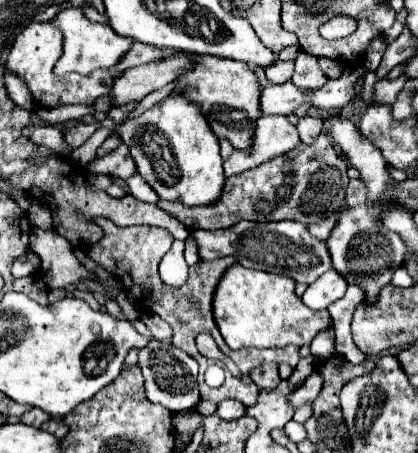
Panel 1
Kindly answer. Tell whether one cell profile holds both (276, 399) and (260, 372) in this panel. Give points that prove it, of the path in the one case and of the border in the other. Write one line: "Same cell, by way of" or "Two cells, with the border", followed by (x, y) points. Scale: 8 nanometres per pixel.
Two cells, with the border (259, 390), (272, 390), (273, 388), (275, 388), (275, 386), (278, 386), (280, 384), (281, 380)

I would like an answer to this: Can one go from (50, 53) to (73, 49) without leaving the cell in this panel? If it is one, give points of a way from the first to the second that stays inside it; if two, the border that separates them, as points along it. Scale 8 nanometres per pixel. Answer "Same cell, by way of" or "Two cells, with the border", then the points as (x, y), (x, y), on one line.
Two cells, with the border (55, 25), (61, 31), (63, 40), (63, 53), (54, 69), (55, 74), (61, 77), (73, 72), (85, 75)

